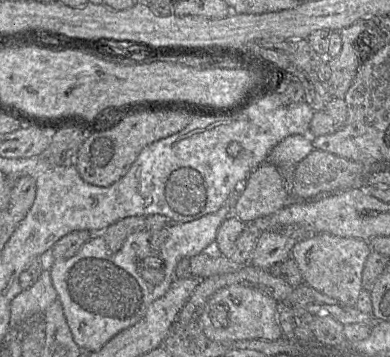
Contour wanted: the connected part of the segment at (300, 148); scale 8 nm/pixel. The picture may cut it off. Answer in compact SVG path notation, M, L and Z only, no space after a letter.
M309 134L290 135L271 150L267 162L276 166L296 166L313 150L312 138Z

